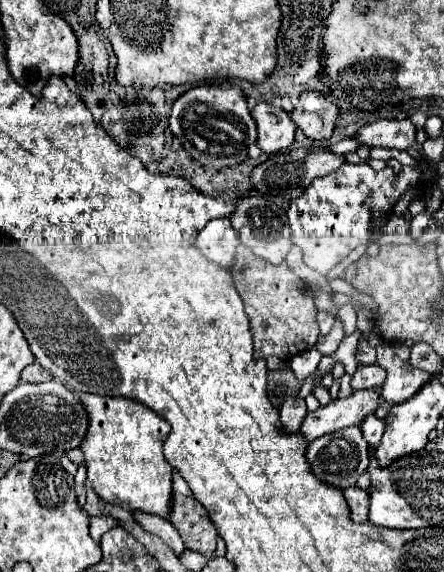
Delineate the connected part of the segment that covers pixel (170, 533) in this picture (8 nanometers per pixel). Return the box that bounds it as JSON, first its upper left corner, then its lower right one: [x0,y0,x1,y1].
[134,512,186,556]

